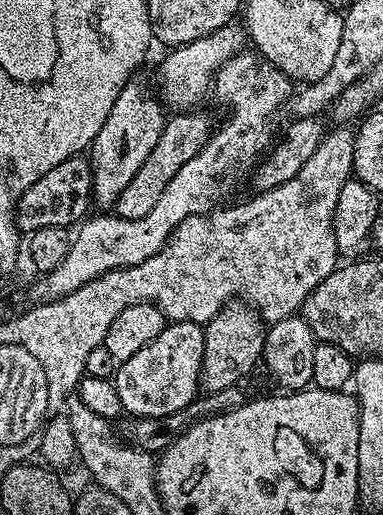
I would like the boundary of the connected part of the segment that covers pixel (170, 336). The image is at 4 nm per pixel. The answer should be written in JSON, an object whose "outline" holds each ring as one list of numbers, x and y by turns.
{"outline":[[177,320,168,323,167,327,149,342,133,358,122,361,116,367,113,383,117,390,117,395,121,400,122,411,131,412,132,417,150,416,152,418,164,418,171,416,174,412,179,412,182,408,187,408,195,400,195,395,200,395,201,381,199,375,203,369,203,355,205,354,205,328,204,325,194,324,192,320]]}

